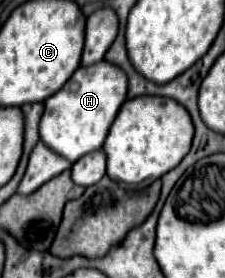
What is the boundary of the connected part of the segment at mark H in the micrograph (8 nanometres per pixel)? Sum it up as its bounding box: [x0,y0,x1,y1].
[40,60,128,162]

